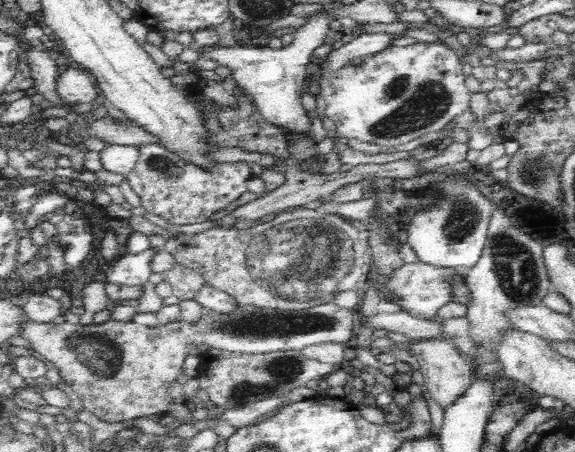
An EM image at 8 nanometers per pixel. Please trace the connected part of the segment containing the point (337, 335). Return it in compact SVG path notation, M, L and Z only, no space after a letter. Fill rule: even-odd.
M333 301L300 310L261 309L256 305L237 303L235 309L229 313L203 307L198 322L186 322L182 319L154 327L114 319L100 324L92 323L89 326L83 326L77 320L76 323L65 321L59 324L53 322L42 324L24 319L18 336L28 340L44 362L48 361L58 369L62 380L79 395L84 410L112 424L140 417L157 418L169 412L178 412L172 410L176 401L170 397L169 387L182 374L184 364L194 346L241 354L267 354L278 350L302 351L308 346L322 342L349 345L352 343L354 319L357 315L358 310L348 310Z

